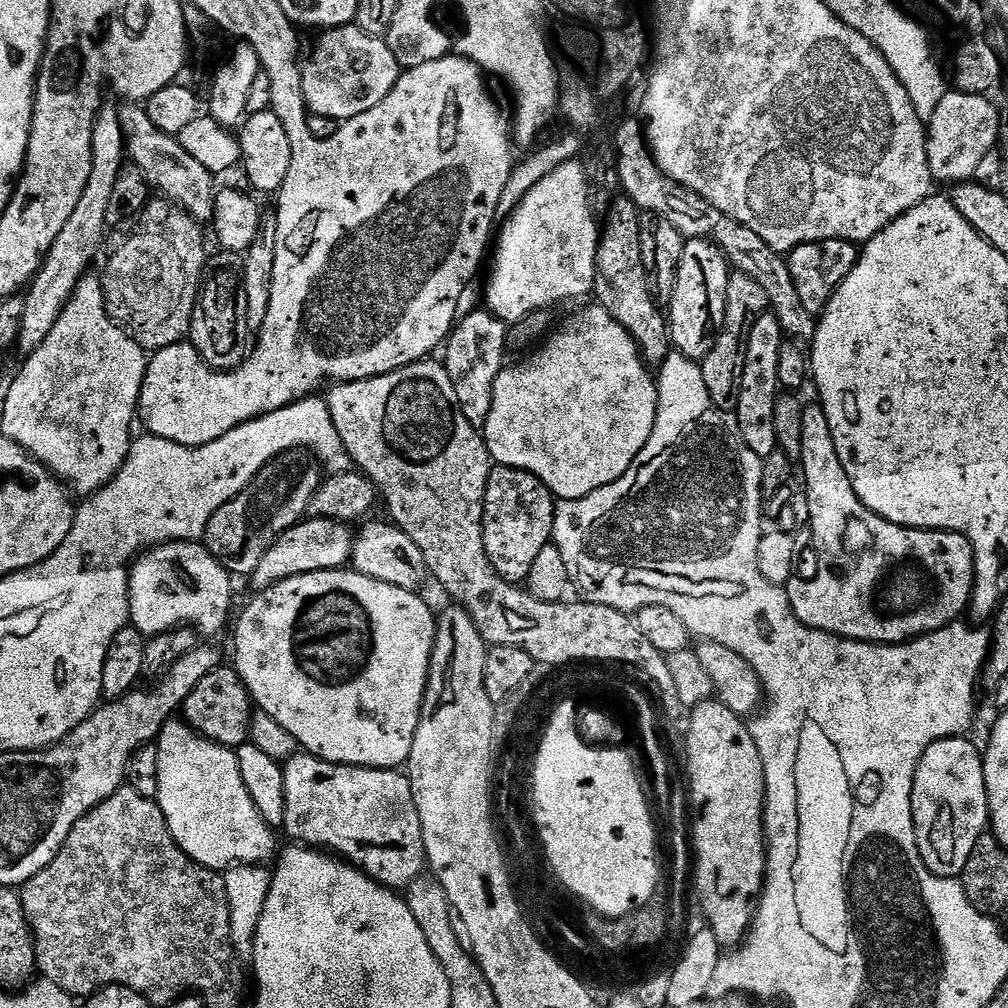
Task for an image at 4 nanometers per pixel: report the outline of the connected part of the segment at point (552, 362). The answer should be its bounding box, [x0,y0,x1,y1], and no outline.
[486,307,660,500]

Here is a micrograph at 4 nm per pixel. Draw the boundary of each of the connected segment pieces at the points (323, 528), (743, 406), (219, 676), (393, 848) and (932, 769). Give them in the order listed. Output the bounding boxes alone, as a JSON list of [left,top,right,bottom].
[[250,518,354,592],[738,314,786,458],[182,666,254,750],[283,750,428,890],[912,736,990,878]]

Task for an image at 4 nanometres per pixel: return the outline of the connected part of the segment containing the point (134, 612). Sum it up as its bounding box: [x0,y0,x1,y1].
[129,540,233,638]

